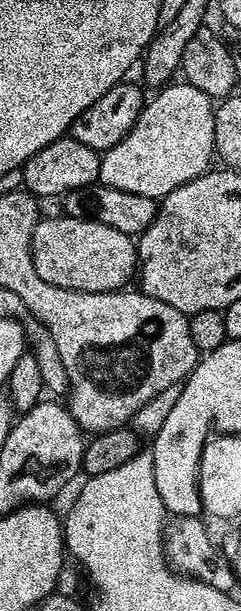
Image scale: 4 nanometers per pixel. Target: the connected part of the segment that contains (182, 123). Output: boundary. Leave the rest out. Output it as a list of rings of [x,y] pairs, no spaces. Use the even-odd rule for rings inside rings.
[[[170,83],[146,100],[139,119],[131,131],[115,147],[101,153],[100,184],[119,187],[119,191],[132,191],[134,195],[147,195],[154,199],[166,197],[175,187],[183,187],[191,179],[201,176],[210,168],[209,160],[214,160],[215,150],[215,108],[214,98],[199,91],[188,83]]]

